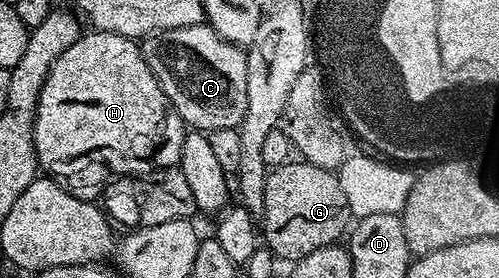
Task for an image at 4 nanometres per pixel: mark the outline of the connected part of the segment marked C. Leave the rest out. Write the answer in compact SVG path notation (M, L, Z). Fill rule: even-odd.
M202 24L160 30L142 39L141 49L172 108L192 131L234 130L241 126L246 114L247 55L240 47L227 42L210 25Z

